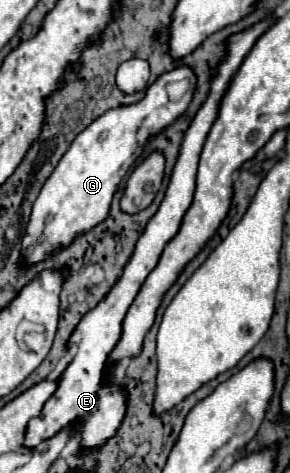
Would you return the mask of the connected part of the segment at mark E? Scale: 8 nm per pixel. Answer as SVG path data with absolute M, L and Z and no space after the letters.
M274 19L260 21L258 25L254 25L254 27L250 27L250 29L246 29L246 31L242 31L242 33L238 33L238 35L228 39L228 57L218 65L218 77L212 81L210 95L208 95L206 103L200 107L200 111L196 113L192 125L188 127L188 131L184 135L180 157L178 157L178 163L176 163L176 167L172 171L170 185L166 189L166 197L164 197L160 209L156 211L156 215L148 221L142 237L138 239L134 255L128 261L122 279L112 287L112 291L106 295L106 299L96 305L96 309L92 309L90 313L86 313L82 317L82 321L74 329L74 333L70 337L70 345L76 343L78 345L78 353L76 353L74 361L70 361L70 365L60 375L58 389L46 401L46 405L42 409L42 415L38 415L38 417L34 417L30 421L28 431L26 431L26 441L24 441L28 447L36 447L40 441L54 437L54 433L58 433L64 425L72 425L72 423L76 423L76 429L82 435L82 443L80 443L82 447L98 447L98 445L106 443L114 435L114 429L118 429L118 425L122 423L122 413L126 413L126 393L124 393L124 389L120 385L102 383L100 381L102 365L104 365L104 361L108 359L108 355L112 353L114 345L120 339L122 321L126 317L128 307L132 305L134 297L138 295L138 291L140 291L144 279L148 277L148 273L156 267L158 257L160 257L164 245L178 233L182 217L184 217L184 213L188 211L188 207L192 203L194 183L196 183L196 169L198 169L198 157L200 157L204 139L206 139L206 135L208 135L208 131L210 131L210 127L212 127L212 123L214 123L214 119L218 115L220 99L222 99L224 91L228 89L228 83L230 83L232 75L236 73L238 65L244 61L246 53L252 49L256 39L272 23L274 23Z

